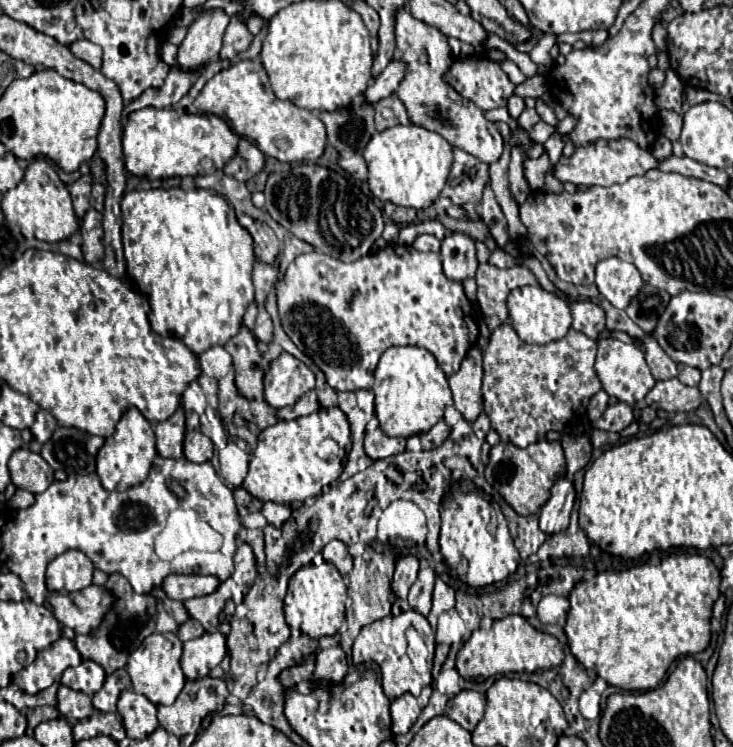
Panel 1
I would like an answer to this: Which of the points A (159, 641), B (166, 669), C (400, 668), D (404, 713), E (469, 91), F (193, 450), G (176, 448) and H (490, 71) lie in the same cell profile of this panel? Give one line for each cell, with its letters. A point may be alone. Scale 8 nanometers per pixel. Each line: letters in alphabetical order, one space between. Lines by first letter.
A B
C
D
E H
F
G

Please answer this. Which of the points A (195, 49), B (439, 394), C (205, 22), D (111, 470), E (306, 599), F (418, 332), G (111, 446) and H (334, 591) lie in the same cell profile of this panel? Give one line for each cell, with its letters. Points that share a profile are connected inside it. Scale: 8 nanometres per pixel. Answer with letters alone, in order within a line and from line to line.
A C
B
D G
E H
F

